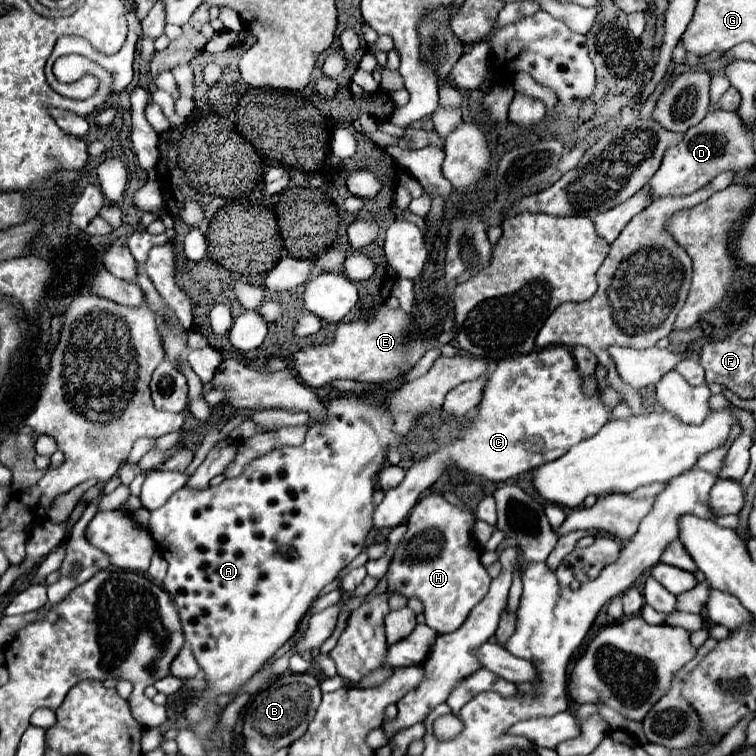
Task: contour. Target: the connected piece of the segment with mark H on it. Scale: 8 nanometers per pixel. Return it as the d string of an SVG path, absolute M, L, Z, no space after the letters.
M430 493L412 509L408 531L388 567L388 593L420 599L426 625L438 633L456 631L490 587L490 575L480 563L480 551L472 547L472 525L474 515L470 511L450 505L440 493Z

